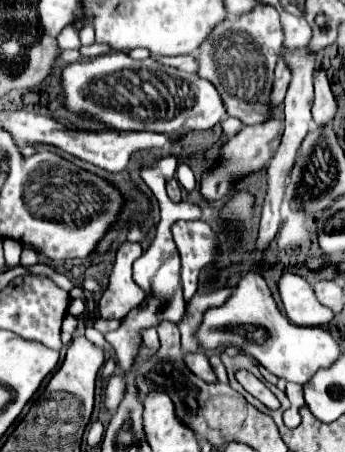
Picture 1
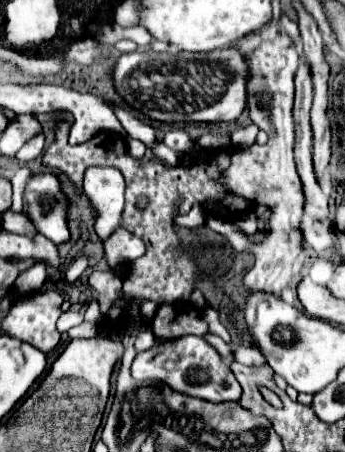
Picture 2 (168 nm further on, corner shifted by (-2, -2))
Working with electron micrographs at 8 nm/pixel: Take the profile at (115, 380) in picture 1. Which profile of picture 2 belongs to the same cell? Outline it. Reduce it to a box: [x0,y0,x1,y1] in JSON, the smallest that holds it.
[131,335,243,403]

